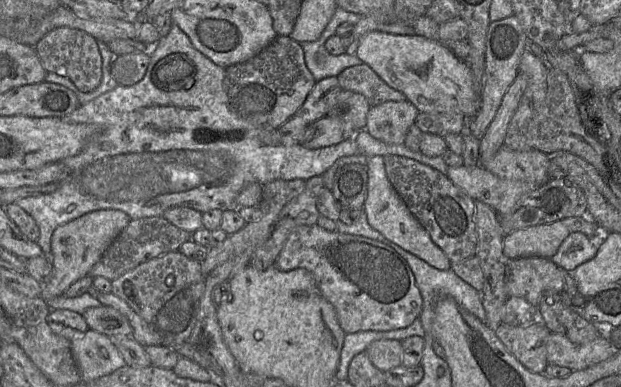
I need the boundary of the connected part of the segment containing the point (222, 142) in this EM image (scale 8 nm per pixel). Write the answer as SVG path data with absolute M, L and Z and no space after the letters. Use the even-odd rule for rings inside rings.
M172 23L169 33L160 37L151 48L149 65L141 81L132 86L117 85L113 90L82 104L72 114L61 117L69 122L95 124L97 133L78 154L59 161L67 166L69 175L54 192L22 198L16 202L39 226L37 244L46 256L51 258L51 240L57 227L92 211L121 210L131 220L135 220L162 217L167 209L175 206L189 207L201 213L213 209L238 210L236 198L247 184L256 182L265 185L279 179L308 180L322 175L339 158L358 154L354 137L332 146L309 149L303 144L281 144L278 129L253 127L229 108L224 89L225 71L225 68L198 51L178 25ZM171 54L185 55L186 61L193 66L192 79L181 90L167 90L152 81L155 65Z

